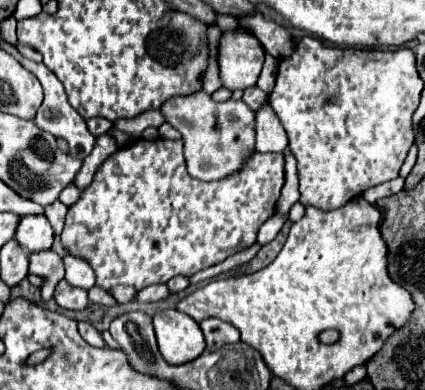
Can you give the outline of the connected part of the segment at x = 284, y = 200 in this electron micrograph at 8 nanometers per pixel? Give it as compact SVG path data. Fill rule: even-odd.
M290 149L284 151L284 173L286 173L286 183L282 187L282 195L278 199L278 211L282 215L286 215L290 211L290 207L298 201L298 175L296 175L296 159L292 157Z

